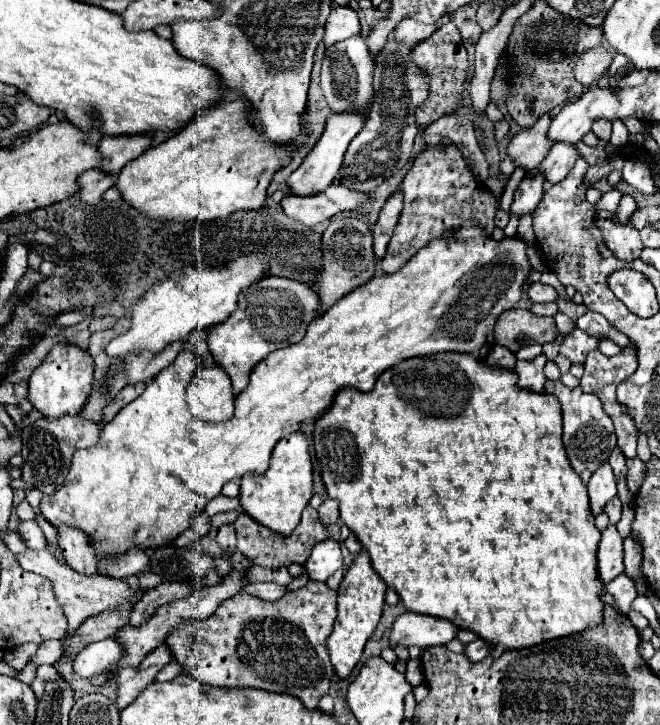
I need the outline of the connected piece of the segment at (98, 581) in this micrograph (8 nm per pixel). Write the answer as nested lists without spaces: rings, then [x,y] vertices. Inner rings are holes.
[[[25,550],[21,554],[17,555],[19,565],[26,570],[29,567],[35,567],[35,572],[43,576],[47,576],[53,584],[53,590],[55,590],[55,596],[69,620],[69,632],[65,634],[65,638],[69,638],[89,616],[95,616],[103,610],[115,610],[119,606],[123,606],[127,600],[135,600],[135,590],[129,588],[129,584],[125,580],[119,580],[119,578],[111,578],[111,576],[93,576],[93,578],[87,578],[87,576],[79,576],[77,572],[73,572],[67,564],[61,564],[57,562],[49,552],[45,550]]]

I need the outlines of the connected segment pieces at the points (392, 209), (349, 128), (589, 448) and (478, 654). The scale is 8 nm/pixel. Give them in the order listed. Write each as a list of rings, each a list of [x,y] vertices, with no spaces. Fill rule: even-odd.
[[[401,190],[397,194],[391,194],[389,200],[385,202],[377,224],[373,226],[373,250],[377,254],[377,258],[385,256],[387,244],[391,240],[391,234],[397,226],[397,220],[401,216],[401,208],[403,208],[403,194]]]
[[[339,112],[339,114],[329,114],[327,116],[325,130],[323,130],[321,138],[315,142],[311,152],[305,156],[303,164],[287,180],[287,186],[293,190],[295,196],[315,194],[315,192],[327,188],[335,180],[335,176],[337,176],[337,172],[343,164],[343,154],[347,150],[347,144],[365,126],[365,120],[367,120],[367,112]]]
[[[547,380],[545,382],[545,392],[555,394],[561,402],[563,408],[563,444],[569,456],[571,466],[575,472],[599,468],[603,460],[609,460],[611,450],[615,448],[615,432],[613,432],[613,422],[607,416],[607,412],[601,406],[601,400],[595,394],[585,394],[581,388],[567,388],[559,380]]]
[[[477,638],[477,640],[469,642],[469,644],[465,644],[465,650],[463,652],[467,654],[469,660],[479,662],[479,660],[483,660],[483,658],[487,658],[491,654],[491,648],[487,648],[487,644],[483,644],[483,640]]]

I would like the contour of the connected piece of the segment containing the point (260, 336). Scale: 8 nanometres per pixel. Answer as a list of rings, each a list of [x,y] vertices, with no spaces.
[[[265,276],[241,290],[237,310],[223,324],[215,324],[206,330],[208,348],[215,362],[229,374],[235,394],[247,386],[249,372],[259,360],[305,336],[307,326],[315,318],[315,310],[319,310],[319,296],[315,296],[315,290],[289,278]]]

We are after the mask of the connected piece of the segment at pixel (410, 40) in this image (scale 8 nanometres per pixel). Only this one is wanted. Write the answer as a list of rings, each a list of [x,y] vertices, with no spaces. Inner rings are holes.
[[[403,20],[403,24],[399,24],[399,28],[395,30],[395,40],[397,42],[407,42],[409,48],[413,48],[415,44],[419,44],[423,38],[427,38],[437,26],[433,24],[419,24],[415,20]]]

